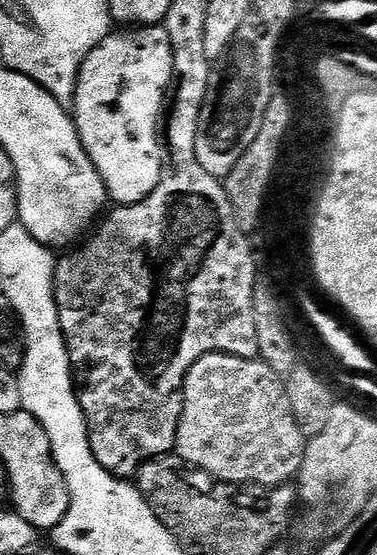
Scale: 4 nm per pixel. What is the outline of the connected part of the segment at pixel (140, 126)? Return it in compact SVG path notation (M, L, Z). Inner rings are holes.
M160 26L132 28L129 31L129 34L117 33L109 37L92 54L91 65L81 71L80 85L76 87L74 99L74 119L85 150L105 182L109 199L121 207L136 208L153 197L166 178L166 146L162 141L162 123L166 118L166 103L176 78L176 48L172 45L167 29Z

